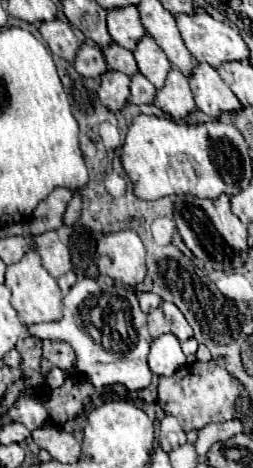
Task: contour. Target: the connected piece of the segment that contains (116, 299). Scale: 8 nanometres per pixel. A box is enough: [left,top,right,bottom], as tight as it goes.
[28,278,152,390]

